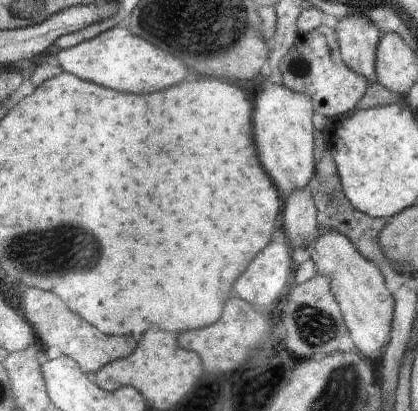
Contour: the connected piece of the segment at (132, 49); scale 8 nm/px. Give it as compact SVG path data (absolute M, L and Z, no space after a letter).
M118 26L103 31L103 34L99 34L93 40L83 41L61 50L55 61L63 71L81 76L81 80L91 80L107 88L135 94L165 90L187 76L187 70L179 58L171 56L165 49L157 48L157 45L151 44L148 40L143 40L128 28Z

